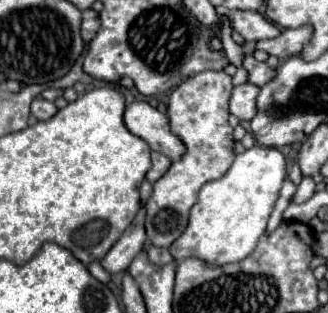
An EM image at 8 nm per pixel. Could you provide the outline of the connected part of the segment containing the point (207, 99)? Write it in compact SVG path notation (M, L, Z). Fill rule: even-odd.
M203 71L185 79L169 97L171 131L185 143L185 155L175 161L169 171L153 183L153 195L147 201L147 237L155 247L169 247L187 227L189 211L197 203L199 189L213 179L219 179L231 167L233 153L233 127L227 123L229 99L233 83L225 71Z

